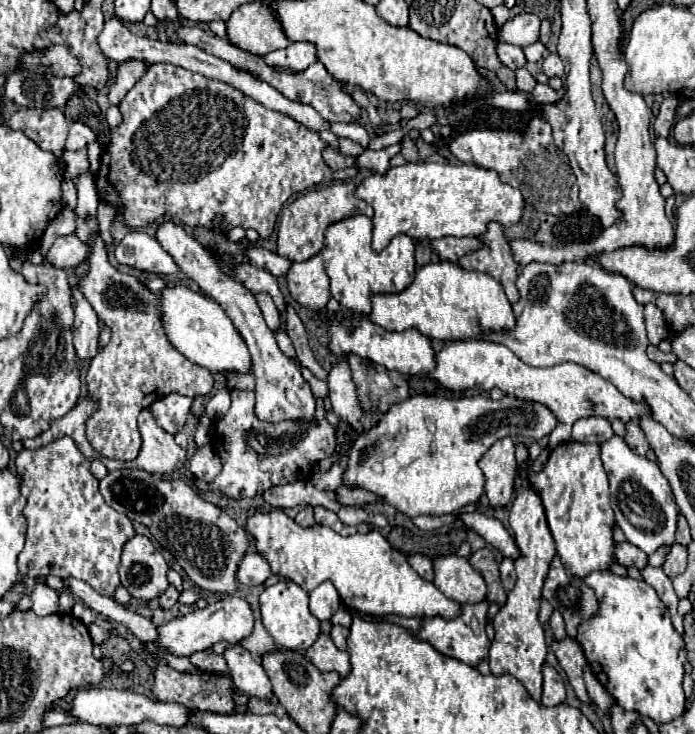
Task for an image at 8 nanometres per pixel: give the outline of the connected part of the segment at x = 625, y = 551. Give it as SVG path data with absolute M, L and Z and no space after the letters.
M620 542L620 544L616 544L614 558L616 558L622 566L636 566L638 570L642 570L642 568L646 566L646 560L648 560L648 556L646 556L640 548L632 546L630 542Z

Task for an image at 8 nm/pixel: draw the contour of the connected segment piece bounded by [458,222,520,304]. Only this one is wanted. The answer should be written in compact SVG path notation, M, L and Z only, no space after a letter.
M488 222L488 230L480 236L482 248L474 250L472 254L464 254L460 258L460 266L464 270L480 270L496 278L510 300L510 304L518 302L518 290L516 290L516 276L518 276L518 262L514 262L510 242L504 234L504 228L498 222Z

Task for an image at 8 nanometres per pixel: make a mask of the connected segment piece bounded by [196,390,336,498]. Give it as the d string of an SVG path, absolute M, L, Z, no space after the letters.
M232 390L230 410L214 422L214 448L222 460L222 472L214 482L206 484L196 480L200 490L220 490L230 498L256 496L264 494L272 486L292 484L298 480L310 478L314 466L334 454L336 434L330 422L326 420L326 410L322 398L316 400L314 420L296 420L296 422L260 422L254 412L254 392L250 390Z

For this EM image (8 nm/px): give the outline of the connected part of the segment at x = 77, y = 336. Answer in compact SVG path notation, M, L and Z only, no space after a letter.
M72 286L72 296L76 298L76 320L74 320L74 346L82 364L86 364L98 352L98 316L90 302L84 298L80 286Z

